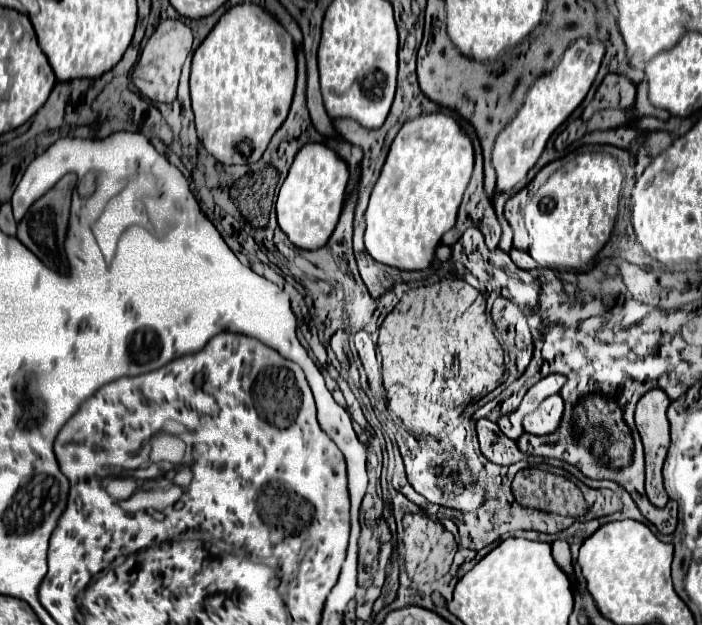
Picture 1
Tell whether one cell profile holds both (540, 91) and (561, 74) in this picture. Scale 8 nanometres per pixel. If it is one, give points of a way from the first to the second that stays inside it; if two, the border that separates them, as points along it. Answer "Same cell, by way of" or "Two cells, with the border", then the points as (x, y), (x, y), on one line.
Same cell, by way of (547, 95)

